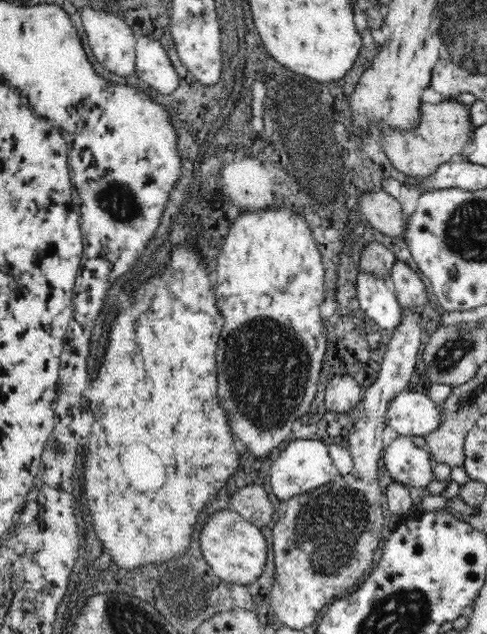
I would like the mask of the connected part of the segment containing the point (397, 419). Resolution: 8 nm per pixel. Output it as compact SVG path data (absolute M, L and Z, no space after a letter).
M403 391L387 409L385 427L391 427L399 437L429 435L441 425L443 407L427 397L425 391Z

